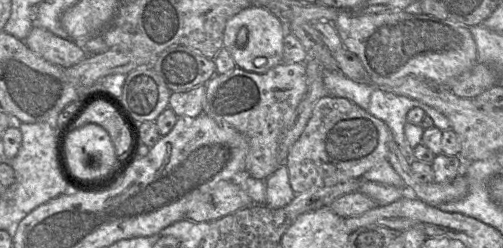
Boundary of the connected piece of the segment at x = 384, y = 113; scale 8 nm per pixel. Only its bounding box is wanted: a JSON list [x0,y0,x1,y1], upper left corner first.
[367,87,422,160]

